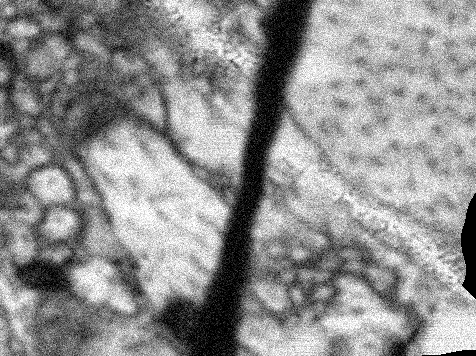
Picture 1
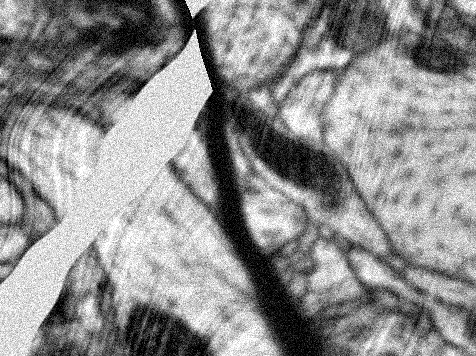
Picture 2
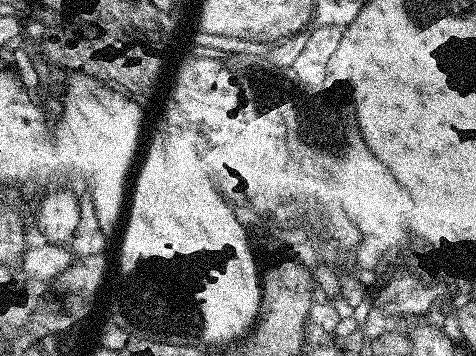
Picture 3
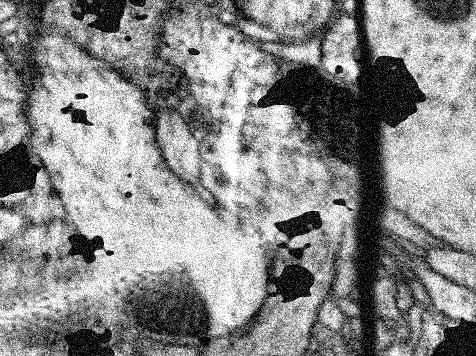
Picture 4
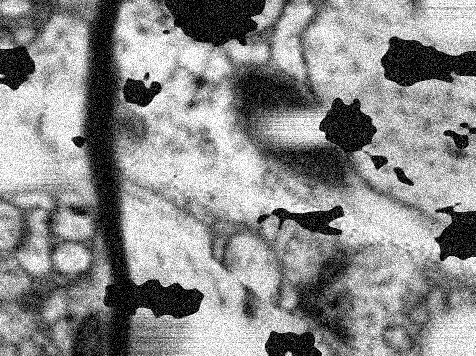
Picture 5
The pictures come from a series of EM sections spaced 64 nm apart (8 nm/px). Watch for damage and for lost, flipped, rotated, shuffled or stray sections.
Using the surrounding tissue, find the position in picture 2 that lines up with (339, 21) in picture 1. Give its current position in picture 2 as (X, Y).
(391, 104)

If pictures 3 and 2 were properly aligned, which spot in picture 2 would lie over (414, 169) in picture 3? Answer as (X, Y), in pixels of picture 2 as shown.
(392, 214)

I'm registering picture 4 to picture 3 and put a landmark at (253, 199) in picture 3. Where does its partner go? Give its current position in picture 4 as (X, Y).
(256, 211)

